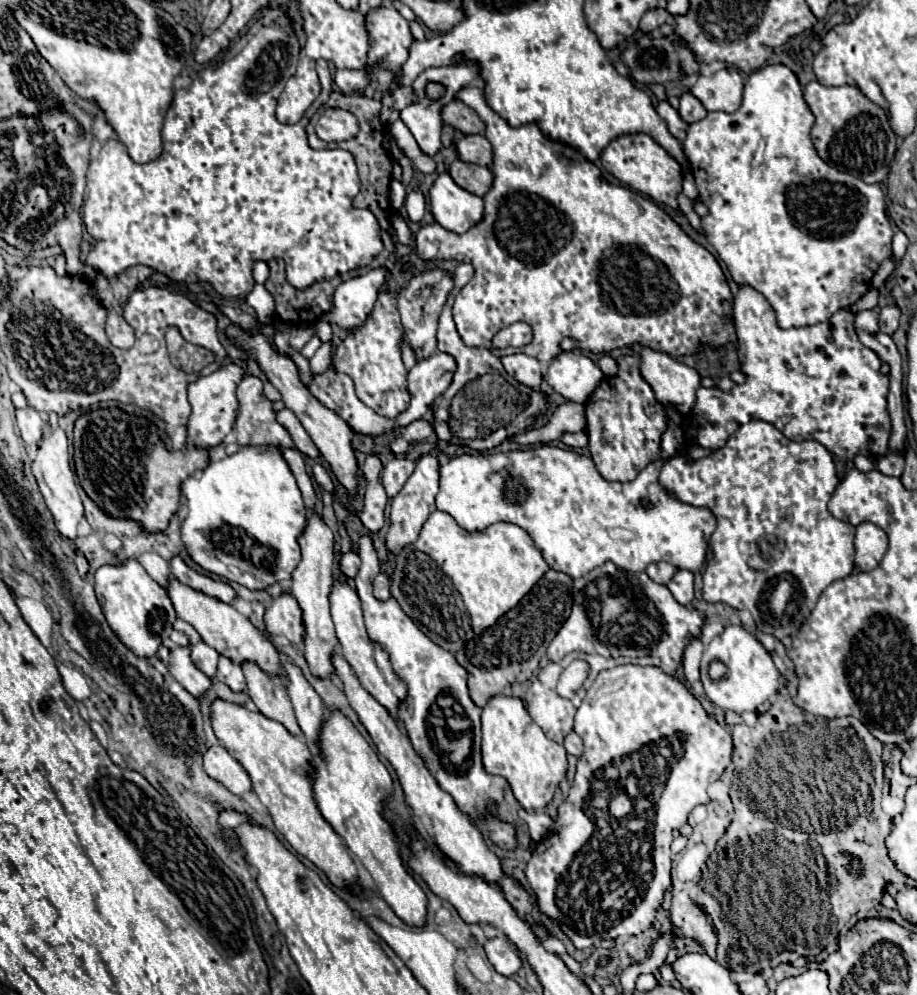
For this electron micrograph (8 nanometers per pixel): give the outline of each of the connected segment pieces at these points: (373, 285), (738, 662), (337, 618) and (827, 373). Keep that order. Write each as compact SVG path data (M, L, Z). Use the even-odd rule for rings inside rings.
M380 266L376 270L366 272L364 276L356 276L342 282L334 290L332 310L326 312L324 320L330 324L338 324L346 330L362 326L374 308L378 292L386 282L386 274L388 270Z
M728 626L720 636L716 636L704 650L700 676L704 684L704 692L712 704L722 710L732 710L736 714L744 711L761 712L766 709L766 702L778 692L780 672L774 664L772 654L742 626ZM712 660L720 660L728 670L722 680L712 680L708 676L708 664Z
M334 576L334 582L332 582L332 592L330 592L330 612L332 612L334 626L336 626L336 636L340 640L340 650L338 652L348 660L354 674L360 678L362 686L382 706L386 706L388 712L396 718L398 702L406 696L406 684L392 670L386 650L380 644L376 644L368 638L366 626L364 626L364 616L362 616L362 604L358 600L358 594L354 592L354 588L346 580L336 578L336 576Z
M740 286L734 298L734 324L738 334L738 360L746 376L746 382L734 386L730 392L714 388L698 388L696 404L692 408L690 426L696 442L702 448L718 450L726 440L750 420L764 420L774 424L786 438L818 440L838 458L852 460L858 454L874 460L874 456L884 456L888 452L890 440L890 416L886 408L888 396L888 376L880 372L882 360L870 348L866 348L854 330L854 314L850 308L838 310L828 322L804 328L782 330L776 324L774 310L768 300L750 286Z

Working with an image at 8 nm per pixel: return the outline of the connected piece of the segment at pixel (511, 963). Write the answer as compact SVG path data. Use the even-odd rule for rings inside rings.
M490 938L484 944L484 950L486 950L486 956L488 956L490 964L494 966L494 970L502 976L512 976L522 966L518 952L510 946L510 942L506 938Z

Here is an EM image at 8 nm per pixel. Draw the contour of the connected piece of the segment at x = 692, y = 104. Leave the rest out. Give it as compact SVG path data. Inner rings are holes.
M684 92L680 96L680 108L678 108L678 112L680 112L682 120L688 122L688 124L694 124L694 122L698 122L698 120L702 120L706 116L706 108L690 92Z

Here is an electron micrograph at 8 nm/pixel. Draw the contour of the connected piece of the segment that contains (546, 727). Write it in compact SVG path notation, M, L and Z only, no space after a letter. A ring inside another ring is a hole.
M572 652L572 654L568 654L568 656L566 656L564 660L560 660L560 662L548 662L548 664L538 672L538 676L532 680L532 684L530 684L528 692L526 692L526 708L528 708L528 712L530 712L530 716L532 716L532 720L542 728L542 732L544 732L550 740L562 742L562 740L566 738L566 734L572 732L574 714L576 714L576 710L578 710L580 700L584 698L586 688L592 684L592 680L598 676L598 672L604 670L604 668L610 668L610 666L606 664L606 658L602 658L602 656L598 656L598 654L590 656L590 654L584 654L584 652ZM576 658L582 658L582 660L586 660L586 662L590 664L590 676L588 676L586 684L580 688L580 692L576 694L576 698L566 700L566 698L560 698L560 696L556 694L556 682L558 682L558 676L562 674L562 670L564 670L572 660L576 660Z

